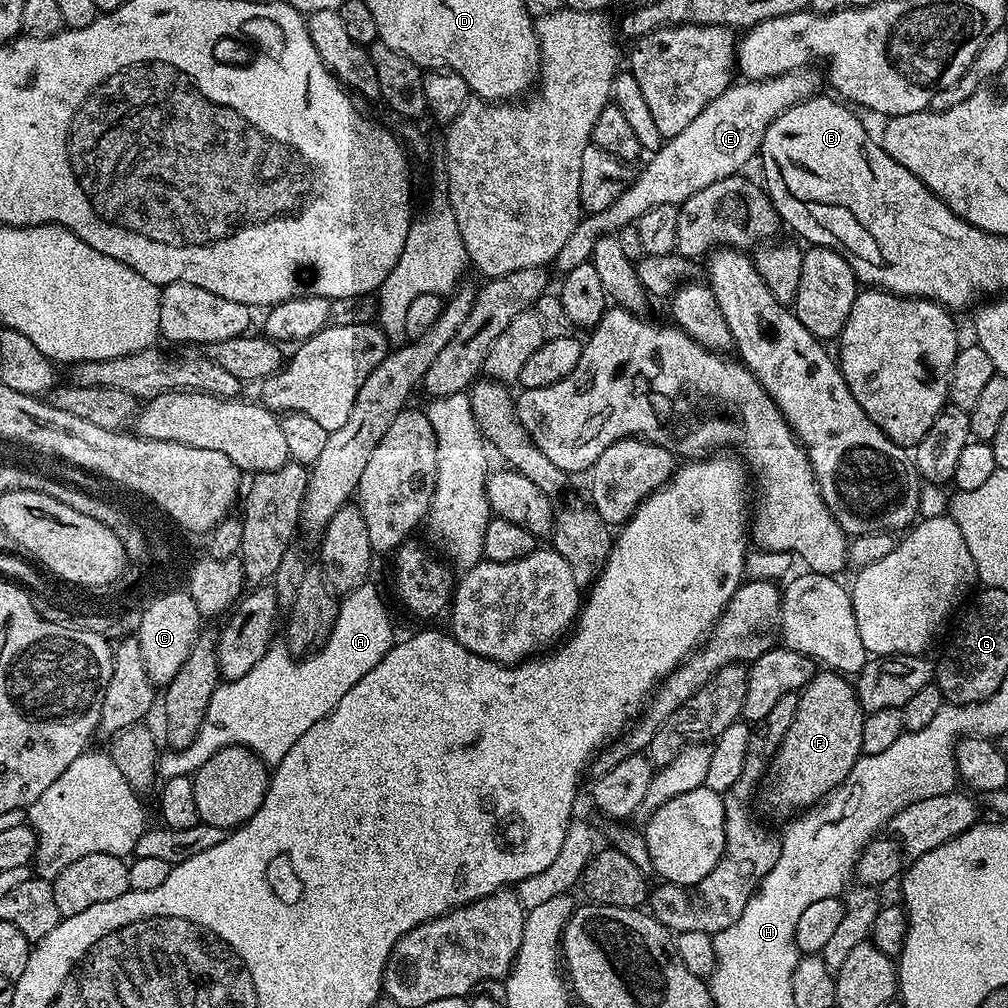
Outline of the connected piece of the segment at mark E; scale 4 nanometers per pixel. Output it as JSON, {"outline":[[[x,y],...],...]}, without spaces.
{"outline":[[[771,76],[767,81],[761,82],[733,83],[722,95],[710,101],[702,110],[702,114],[698,114],[698,118],[694,118],[694,122],[690,122],[690,126],[686,126],[686,130],[665,139],[663,144],[651,153],[652,161],[645,166],[644,173],[636,181],[633,179],[627,185],[624,198],[618,205],[619,211],[636,214],[644,212],[654,204],[679,206],[691,198],[693,192],[702,190],[713,184],[714,181],[723,180],[729,174],[735,173],[732,172],[735,168],[742,167],[751,156],[753,159],[759,153],[766,126],[773,117],[789,104],[796,104],[797,101],[813,95],[817,88],[818,84],[815,80],[781,80],[779,76]]]}

